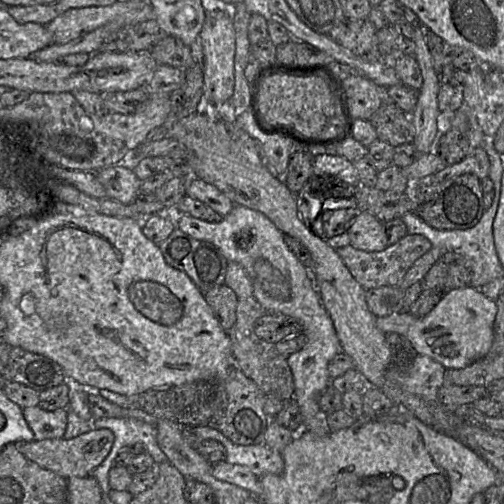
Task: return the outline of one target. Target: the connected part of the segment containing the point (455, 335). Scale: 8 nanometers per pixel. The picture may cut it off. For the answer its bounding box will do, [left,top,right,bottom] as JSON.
[376,285,497,369]

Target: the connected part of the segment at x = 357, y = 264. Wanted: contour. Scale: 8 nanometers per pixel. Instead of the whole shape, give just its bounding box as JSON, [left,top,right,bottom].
[337,234,432,289]

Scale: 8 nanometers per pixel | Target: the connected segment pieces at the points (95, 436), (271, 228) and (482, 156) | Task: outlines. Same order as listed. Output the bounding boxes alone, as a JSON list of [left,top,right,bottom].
[[14,429,114,479],[175,205,342,436],[427,146,490,183]]

